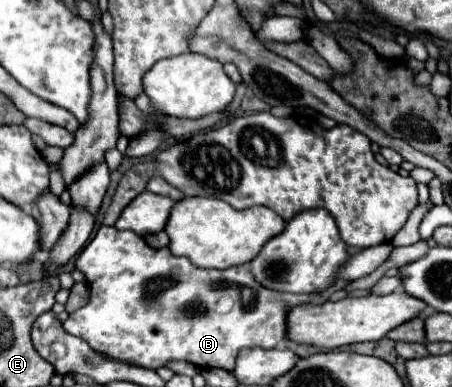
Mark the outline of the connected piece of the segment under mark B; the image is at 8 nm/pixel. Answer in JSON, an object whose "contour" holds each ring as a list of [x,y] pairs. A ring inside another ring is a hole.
{"contour":[[[104,226],[92,242],[80,252],[76,270],[86,276],[90,300],[84,308],[70,314],[64,330],[84,338],[94,350],[134,366],[158,370],[172,360],[186,360],[200,368],[235,368],[236,356],[242,348],[274,348],[286,336],[286,312],[292,306],[314,302],[316,294],[280,294],[260,286],[248,266],[232,266],[226,270],[206,270],[194,266],[188,258],[176,258],[168,248],[150,248],[142,236],[134,232],[118,232],[114,226]],[[220,298],[234,300],[228,312],[220,312]]]}

